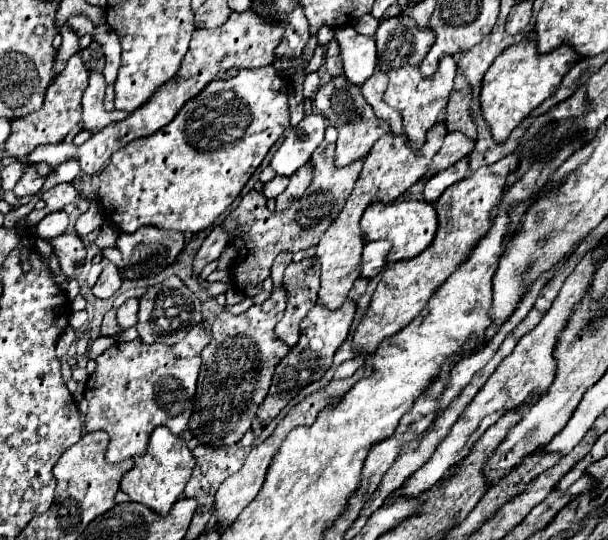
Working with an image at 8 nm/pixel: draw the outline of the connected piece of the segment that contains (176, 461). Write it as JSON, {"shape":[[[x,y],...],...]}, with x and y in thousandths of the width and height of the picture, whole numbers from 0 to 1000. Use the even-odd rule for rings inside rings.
{"shape":[[[262,789],[245,815],[245,830],[238,844],[222,848],[222,867],[212,870],[199,889],[199,907],[212,919],[215,930],[232,930],[255,944],[258,952],[271,956],[281,937],[298,922],[301,904],[311,889],[311,878],[317,870],[317,841],[308,830],[308,819],[298,807],[288,807],[278,800],[278,793]]]}

